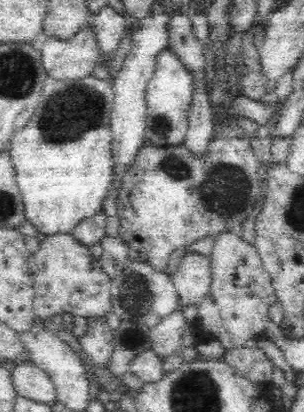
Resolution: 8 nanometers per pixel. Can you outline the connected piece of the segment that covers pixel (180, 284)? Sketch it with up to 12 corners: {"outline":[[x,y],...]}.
{"outline":[[185,254],[172,275],[176,312],[198,305],[211,283],[211,257]]}

